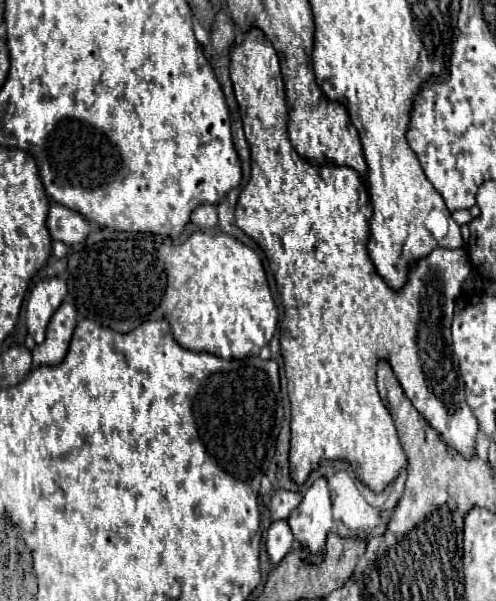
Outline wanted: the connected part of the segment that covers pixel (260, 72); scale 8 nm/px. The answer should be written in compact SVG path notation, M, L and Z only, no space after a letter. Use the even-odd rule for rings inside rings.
M250 29L244 35L242 45L234 45L230 51L230 77L234 83L234 93L236 93L236 101L240 107L240 115L242 115L242 123L244 123L244 133L246 133L246 141L250 145L250 155L252 155L252 175L250 181L246 183L238 203L236 203L236 225L250 235L266 253L268 261L270 261L270 269L274 269L274 277L276 277L276 285L280 287L280 297L282 297L282 307L284 307L284 319L280 323L280 347L282 347L282 357L284 357L284 369L286 369L286 379L288 379L288 397L290 397L290 405L292 405L292 421L290 421L290 431L292 431L292 439L290 439L290 475L292 481L296 485L302 485L304 481L308 481L310 473L316 471L322 463L348 463L354 471L354 477L358 481L362 481L368 489L372 489L374 493L382 493L390 483L394 483L402 471L408 469L408 461L404 451L400 449L400 441L394 429L394 423L390 419L388 409L384 407L384 403L378 397L378 389L376 389L376 367L378 361L388 361L390 367L394 369L396 379L400 381L406 397L412 401L412 405L418 409L418 413L430 423L430 427L434 431L438 431L438 435L442 437L442 441L446 445L450 445L452 449L456 449L458 453L462 453L462 457L470 459L476 455L476 435L478 435L478 421L474 417L474 413L470 411L468 403L466 403L466 393L464 393L464 381L458 369L458 361L454 359L452 353L452 337L450 337L450 323L452 323L452 313L454 313L454 299L460 293L460 285L464 281L464 277L468 277L470 273L470 261L464 249L434 249L428 257L420 259L408 273L408 285L400 291L392 291L382 277L376 273L374 263L368 257L366 251L366 243L368 243L368 233L370 233L370 219L372 219L372 203L368 197L368 189L362 181L362 177L350 169L350 167L314 167L308 161L304 161L292 147L290 139L288 139L288 131L286 131L286 115L288 115L288 107L286 107L286 99L284 99L284 83L282 83L282 75L280 75L280 65L278 65L278 55L272 47L272 43L264 37L264 33L260 29Z

